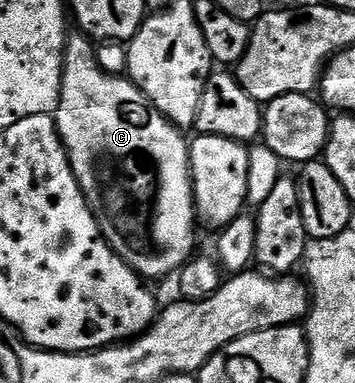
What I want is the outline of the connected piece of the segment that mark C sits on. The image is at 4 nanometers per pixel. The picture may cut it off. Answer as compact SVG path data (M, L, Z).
M83 33L69 34L68 42L64 44L60 104L54 118L74 169L74 177L98 221L105 241L141 277L160 279L171 271L172 274L179 272L197 254L198 216L188 160L189 140L184 139L185 132L158 113L158 109L152 107L131 79L107 75L98 65L93 40Z

